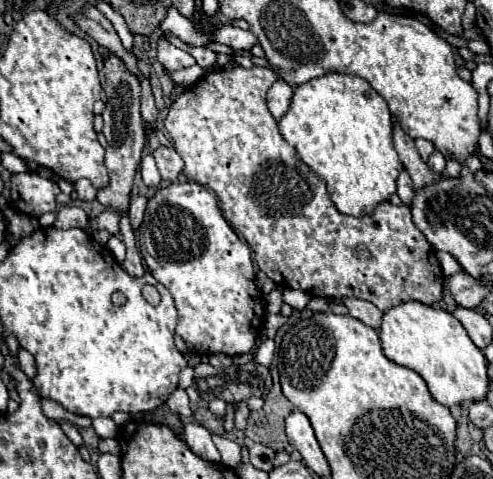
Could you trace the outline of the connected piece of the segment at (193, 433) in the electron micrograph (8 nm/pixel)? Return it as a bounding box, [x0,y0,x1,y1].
[184,423,220,463]

